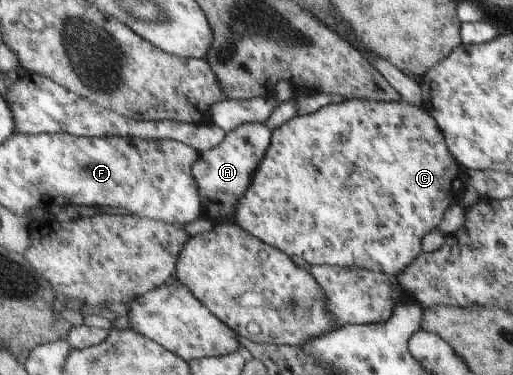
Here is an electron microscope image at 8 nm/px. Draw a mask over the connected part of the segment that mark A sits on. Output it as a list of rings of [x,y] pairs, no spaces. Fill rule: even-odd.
[[[247,123],[232,130],[213,148],[200,154],[192,164],[192,173],[200,193],[201,217],[217,222],[220,219],[235,218],[238,201],[253,184],[264,155],[271,146],[272,129],[265,123]]]

